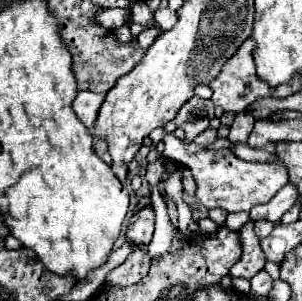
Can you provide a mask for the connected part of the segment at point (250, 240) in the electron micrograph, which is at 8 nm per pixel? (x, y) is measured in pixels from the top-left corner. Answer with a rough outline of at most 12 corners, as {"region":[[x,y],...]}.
{"region":[[252,221],[242,231],[242,259],[232,277],[252,279],[264,269],[266,255]]}

